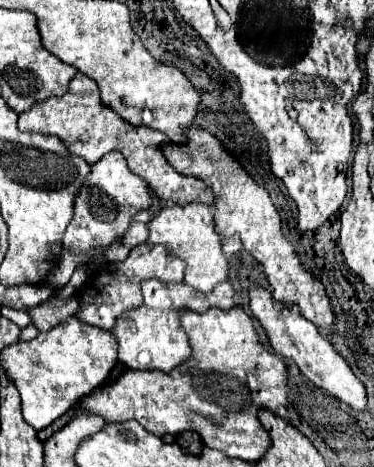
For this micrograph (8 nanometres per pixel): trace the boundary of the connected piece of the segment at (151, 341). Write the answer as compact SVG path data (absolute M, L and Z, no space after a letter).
M145 280L141 284L143 290L143 304L139 308L133 308L133 312L127 312L123 318L117 320L117 326L113 332L119 338L119 362L127 364L133 370L163 370L171 372L179 364L187 362L193 352L189 346L189 338L179 322L181 308L203 314L209 308L219 310L231 310L237 306L235 302L235 290L229 282L217 284L211 296L201 294L199 290L193 290L185 282L165 286L159 280Z

